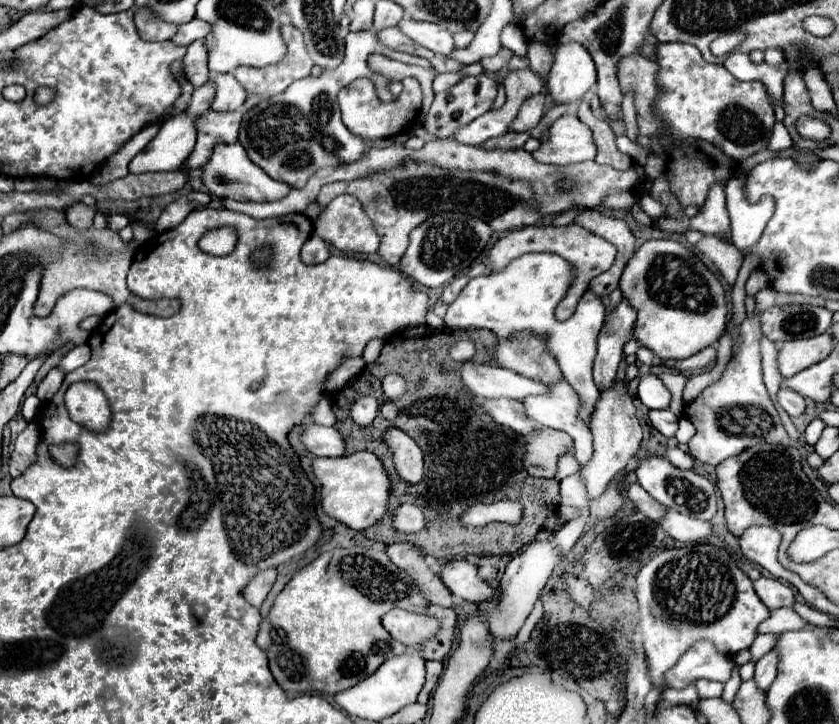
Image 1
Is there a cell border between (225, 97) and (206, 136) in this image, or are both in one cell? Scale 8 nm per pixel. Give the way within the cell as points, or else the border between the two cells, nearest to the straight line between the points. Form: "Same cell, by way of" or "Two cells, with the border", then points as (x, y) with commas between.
Two cells, with the border (211, 108), (218, 112), (241, 110)

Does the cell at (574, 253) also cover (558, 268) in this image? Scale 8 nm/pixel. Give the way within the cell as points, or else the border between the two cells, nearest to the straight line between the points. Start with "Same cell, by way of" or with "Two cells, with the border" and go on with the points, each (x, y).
Two cells, with the border (521, 257), (527, 253), (554, 253), (564, 257), (569, 263), (573, 264), (576, 271), (574, 283), (568, 290), (566, 297), (556, 308)

